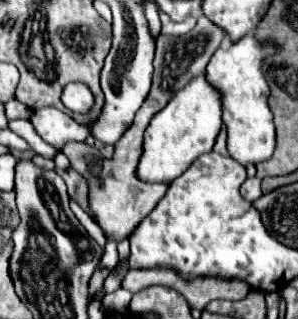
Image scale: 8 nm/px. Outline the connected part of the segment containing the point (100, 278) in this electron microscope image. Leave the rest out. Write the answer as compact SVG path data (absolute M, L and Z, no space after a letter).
M97 269L97 273L93 273L91 281L89 281L89 297L94 295L94 293L103 287L105 279L109 277L109 269Z

